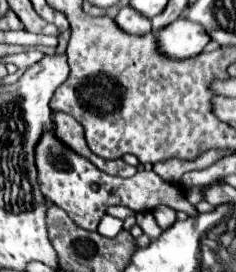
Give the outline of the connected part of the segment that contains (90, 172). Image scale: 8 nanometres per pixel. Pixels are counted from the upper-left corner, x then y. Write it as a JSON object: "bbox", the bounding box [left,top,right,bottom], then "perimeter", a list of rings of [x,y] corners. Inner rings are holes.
{"bbox":[36,132,198,232],"perimeter":[[[46,132],[40,140],[40,146],[36,146],[36,166],[38,166],[38,184],[44,196],[60,206],[72,220],[90,232],[94,232],[106,214],[110,206],[126,206],[134,212],[152,212],[158,206],[168,206],[176,212],[186,212],[188,216],[196,216],[198,210],[186,200],[186,194],[180,184],[172,184],[166,180],[160,180],[153,170],[138,170],[132,178],[118,178],[100,172],[96,166],[92,166],[88,160],[66,148],[60,140],[56,140],[54,132]]]}

